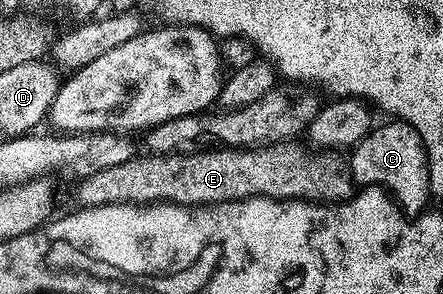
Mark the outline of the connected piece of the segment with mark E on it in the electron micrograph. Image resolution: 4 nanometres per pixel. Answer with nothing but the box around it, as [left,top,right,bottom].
[74,142,357,208]

